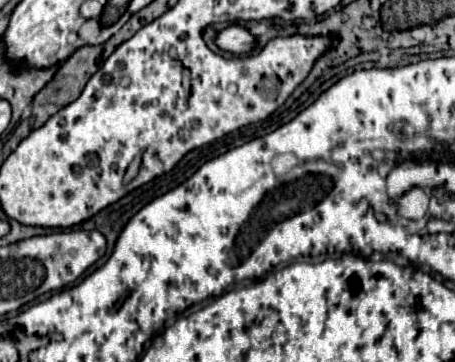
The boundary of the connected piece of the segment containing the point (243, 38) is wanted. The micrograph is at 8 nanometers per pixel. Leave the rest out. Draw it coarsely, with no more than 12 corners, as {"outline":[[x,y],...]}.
{"outline":[[229,25],[215,35],[221,51],[241,55],[255,47],[245,27]]}

